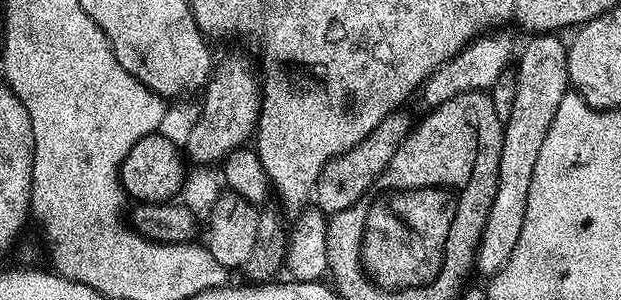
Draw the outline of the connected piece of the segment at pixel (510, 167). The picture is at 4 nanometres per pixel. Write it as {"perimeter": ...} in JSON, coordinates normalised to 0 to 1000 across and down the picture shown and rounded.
{"perimeter":[[[892,107],[860,113],[831,193],[824,387],[818,387],[808,423],[799,653],[792,693],[786,693],[786,733],[767,850],[767,900],[781,920],[799,917],[812,897],[824,853],[824,827],[831,827],[831,800],[837,800],[844,707],[850,707],[850,627],[857,627],[857,573],[870,523],[870,490],[876,483],[876,453],[882,453],[882,427],[889,427],[889,387],[895,387],[902,333],[915,307],[915,250],[907,217],[908,140],[899,127],[903,123]]]}

